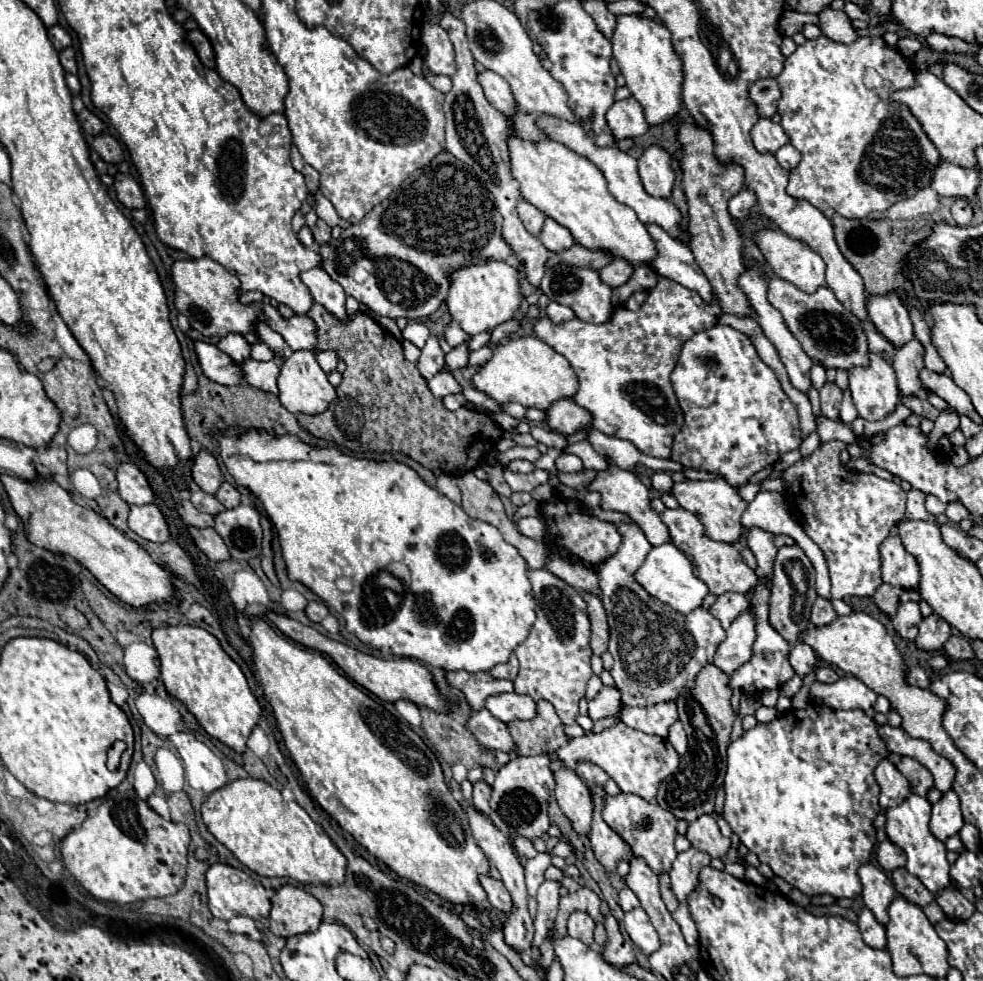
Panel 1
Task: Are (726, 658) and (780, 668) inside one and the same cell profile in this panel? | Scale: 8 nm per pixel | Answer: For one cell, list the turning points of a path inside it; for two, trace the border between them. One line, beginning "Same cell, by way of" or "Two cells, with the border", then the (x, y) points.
Two cells, with the border (730, 676), (733, 675), (733, 673), (736, 673), (745, 663), (748, 663), (752, 657), (752, 648), (757, 638), (756, 617), (754, 616), (754, 601)

